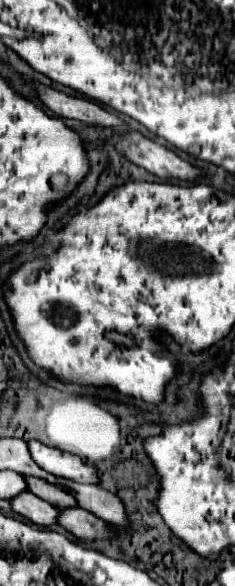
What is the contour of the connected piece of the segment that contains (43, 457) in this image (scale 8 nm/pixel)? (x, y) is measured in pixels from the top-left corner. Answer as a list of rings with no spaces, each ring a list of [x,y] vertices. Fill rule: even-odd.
[[[28,440],[28,450],[30,450],[34,462],[54,476],[70,478],[70,480],[82,482],[82,484],[96,482],[94,466],[86,466],[80,458],[74,458],[72,454],[64,454],[62,450],[46,446],[38,440]]]

